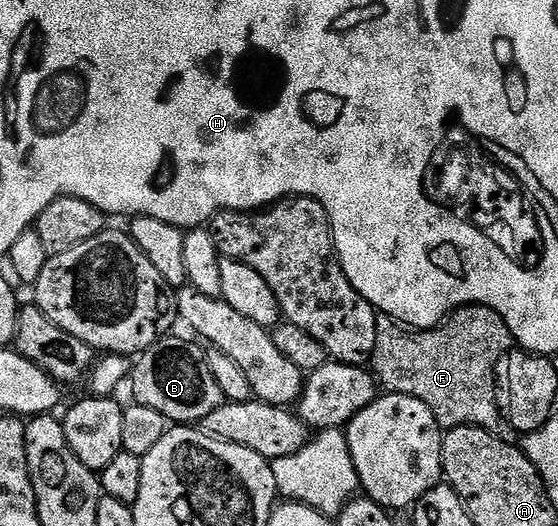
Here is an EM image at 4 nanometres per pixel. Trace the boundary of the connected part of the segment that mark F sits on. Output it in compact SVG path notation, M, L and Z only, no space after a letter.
M462 305L436 327L428 331L406 329L389 315L378 314L375 333L375 353L371 371L376 381L386 392L395 395L410 395L423 401L435 413L441 428L482 427L484 431L500 432L503 427L499 406L499 379L493 370L498 370L507 352L514 346L513 335L507 329L503 317L490 307Z

